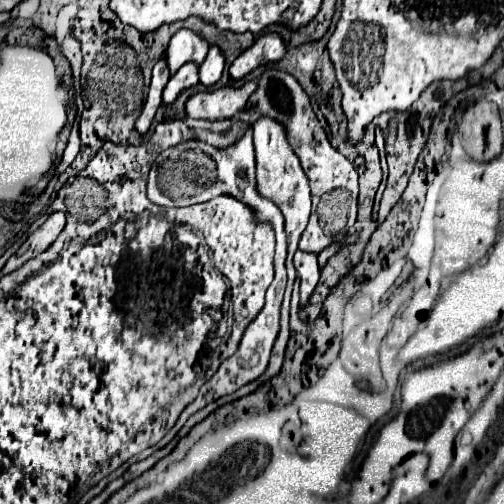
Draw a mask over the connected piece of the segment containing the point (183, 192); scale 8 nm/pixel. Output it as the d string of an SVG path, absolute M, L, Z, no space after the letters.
M251 128L243 134L241 140L231 144L225 150L213 148L199 140L187 140L179 146L173 146L157 156L157 160L151 166L149 178L147 178L147 198L165 208L181 208L191 204L201 204L217 196L233 196L243 200L247 208L251 208L255 218L265 218L267 224L271 224L275 232L275 280L271 282L271 344L275 344L275 338L279 334L279 308L283 302L283 292L287 284L287 272L285 272L285 256L287 256L287 236L283 230L283 216L275 204L269 204L269 200L263 200L255 192L255 158L253 158L253 140L251 140Z

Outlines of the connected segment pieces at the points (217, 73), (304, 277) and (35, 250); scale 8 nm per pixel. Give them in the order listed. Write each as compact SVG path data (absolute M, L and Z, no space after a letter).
M211 46L209 52L207 52L205 62L199 66L199 82L201 82L203 86L207 86L207 88L213 86L213 84L217 84L217 80L221 78L223 66L225 66L223 54L219 52L219 48Z
M297 250L293 262L295 262L295 268L297 268L297 276L301 280L301 308L305 308L309 298L311 298L311 292L315 290L315 286L319 282L317 256Z
M63 212L51 214L51 216L47 218L47 222L45 222L41 228L37 228L37 230L21 244L21 248L17 250L17 254L15 254L13 258L9 258L9 262L5 264L3 274L9 274L9 272L13 272L13 270L17 270L17 268L23 266L27 260L31 260L31 258L39 256L41 252L45 252L45 250L49 248L49 244L57 240L57 236L61 234L63 226L65 226L65 214L63 214Z

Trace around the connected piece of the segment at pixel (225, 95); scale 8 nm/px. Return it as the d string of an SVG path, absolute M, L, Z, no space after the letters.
M245 82L241 88L227 86L213 92L199 92L187 100L187 116L199 120L227 120L241 112L249 96L257 90L257 82Z

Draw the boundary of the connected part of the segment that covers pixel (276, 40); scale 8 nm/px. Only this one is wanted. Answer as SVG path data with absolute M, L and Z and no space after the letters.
M265 34L241 56L237 56L237 60L231 64L229 68L231 80L241 80L243 76L247 76L249 72L253 72L263 64L275 64L283 58L283 54L285 54L283 40L277 34Z

